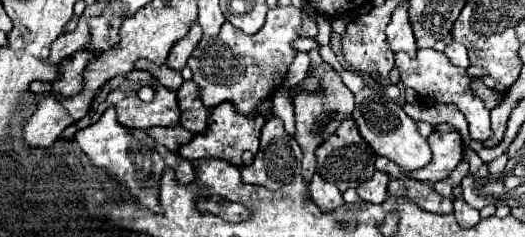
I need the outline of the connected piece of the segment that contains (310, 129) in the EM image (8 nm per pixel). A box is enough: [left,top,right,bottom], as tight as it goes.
[294,50,354,184]

